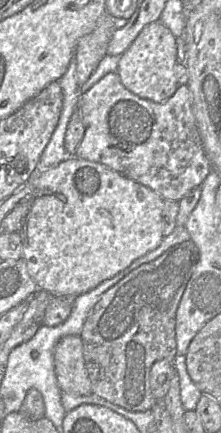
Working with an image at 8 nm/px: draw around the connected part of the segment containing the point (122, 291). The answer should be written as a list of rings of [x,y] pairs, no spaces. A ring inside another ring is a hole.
[[[191,239],[183,241],[154,261],[133,270],[102,295],[88,315],[81,333],[85,366],[94,394],[133,412],[149,411],[158,402],[151,389],[150,370],[156,361],[175,359],[176,311],[198,260],[196,244]]]

